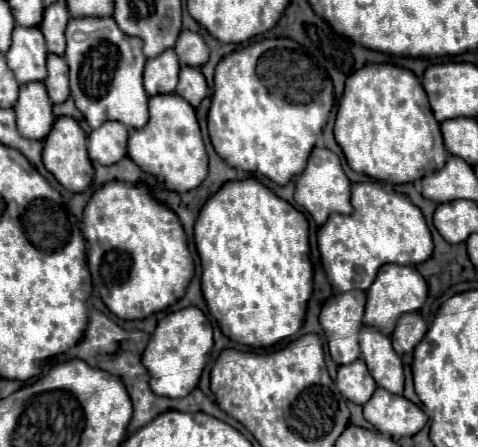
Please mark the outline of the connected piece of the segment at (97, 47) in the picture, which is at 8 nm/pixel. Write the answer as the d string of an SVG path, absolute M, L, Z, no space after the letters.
M71 18L65 30L65 38L67 38L65 60L69 64L71 96L77 108L83 112L89 126L99 128L107 120L119 120L131 130L143 128L149 120L149 110L147 110L149 96L143 88L143 66L147 60L141 52L143 42L137 36L123 34L113 18Z

